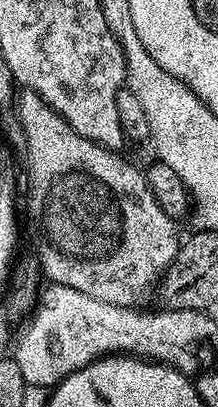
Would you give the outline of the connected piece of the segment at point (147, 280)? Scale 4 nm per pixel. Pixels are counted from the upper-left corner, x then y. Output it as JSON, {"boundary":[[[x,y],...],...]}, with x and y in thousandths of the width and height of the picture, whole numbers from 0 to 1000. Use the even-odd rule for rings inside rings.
{"boundary":[[[92,219],[78,231],[83,260],[78,287],[124,346],[115,371],[115,386],[124,386],[124,545],[142,553],[142,595],[161,602],[151,624],[174,641],[193,681],[220,695],[353,708],[353,717],[390,717],[390,727],[427,727],[436,735],[482,737],[500,747],[633,754],[642,747],[670,744],[656,740],[734,700],[748,673],[812,629],[830,602],[830,575],[803,568],[812,545],[743,518],[739,501],[711,489],[706,472],[674,450],[670,425],[651,415],[638,420],[610,400],[578,398],[560,388],[569,383],[560,376],[491,369],[463,354],[445,354],[427,344],[390,344],[390,334],[335,324],[335,314],[303,295],[261,275],[243,275],[243,265],[225,265],[225,256],[206,256],[206,246],[188,236],[170,236],[170,226]]]}

